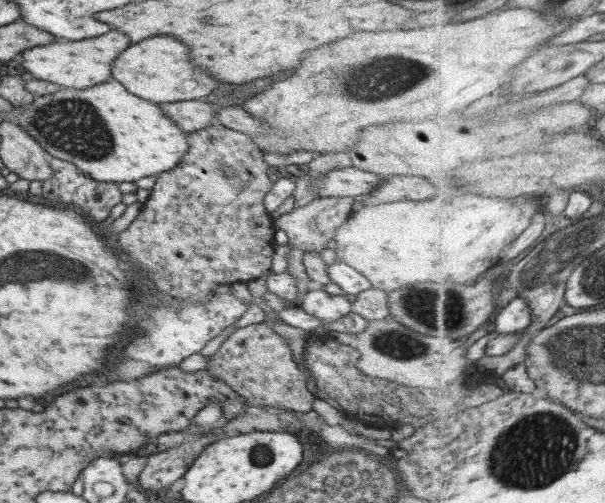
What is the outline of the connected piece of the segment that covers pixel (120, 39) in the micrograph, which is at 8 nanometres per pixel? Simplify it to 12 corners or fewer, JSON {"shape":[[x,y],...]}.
{"shape":[[118,31],[22,51],[23,71],[62,88],[110,77]]}

